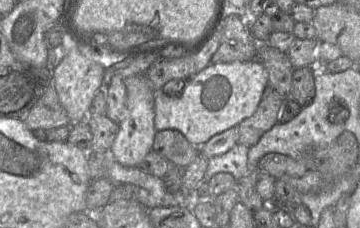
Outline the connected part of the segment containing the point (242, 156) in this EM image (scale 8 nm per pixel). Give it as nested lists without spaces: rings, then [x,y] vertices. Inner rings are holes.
[[[237,143],[226,153],[209,158],[203,181],[220,172],[230,173],[236,180],[249,175],[248,151],[249,147]]]

